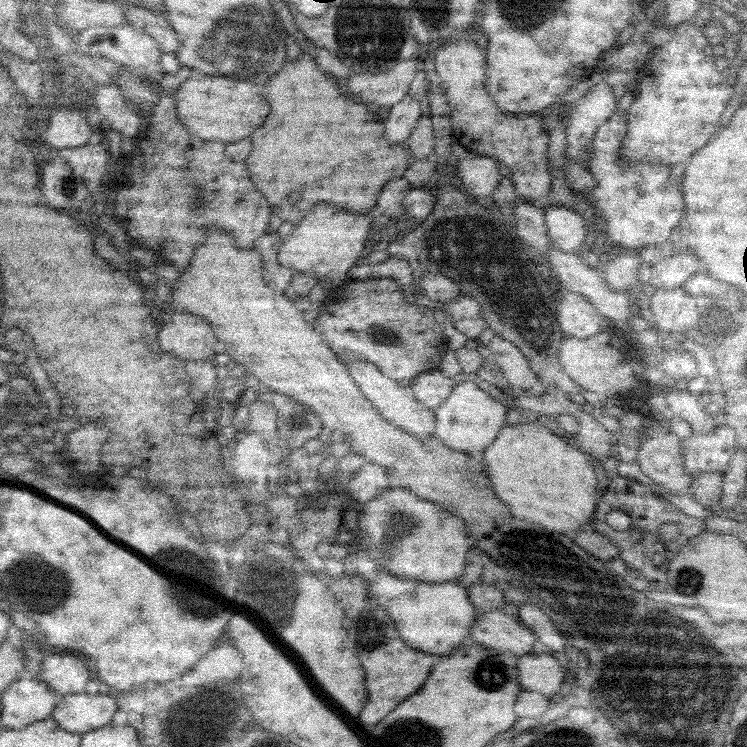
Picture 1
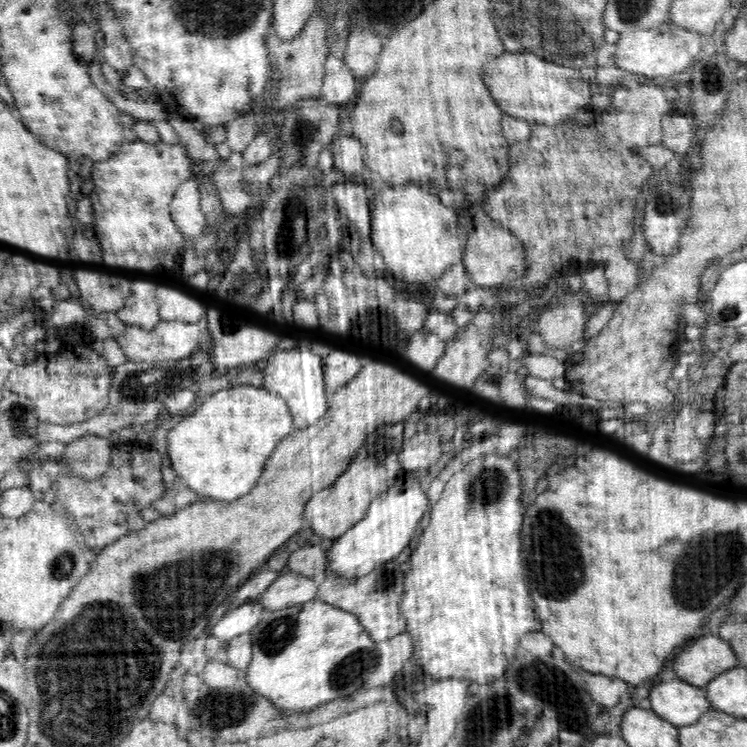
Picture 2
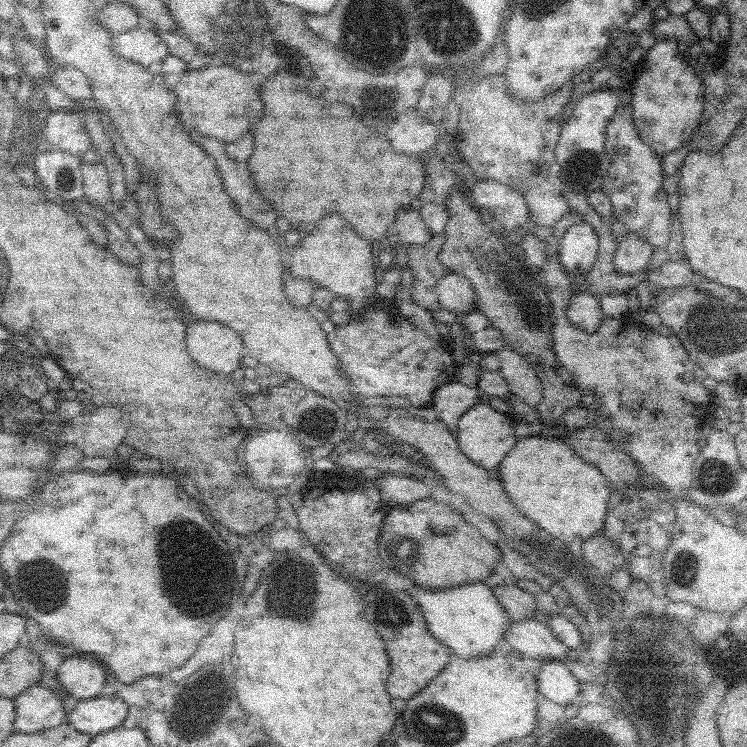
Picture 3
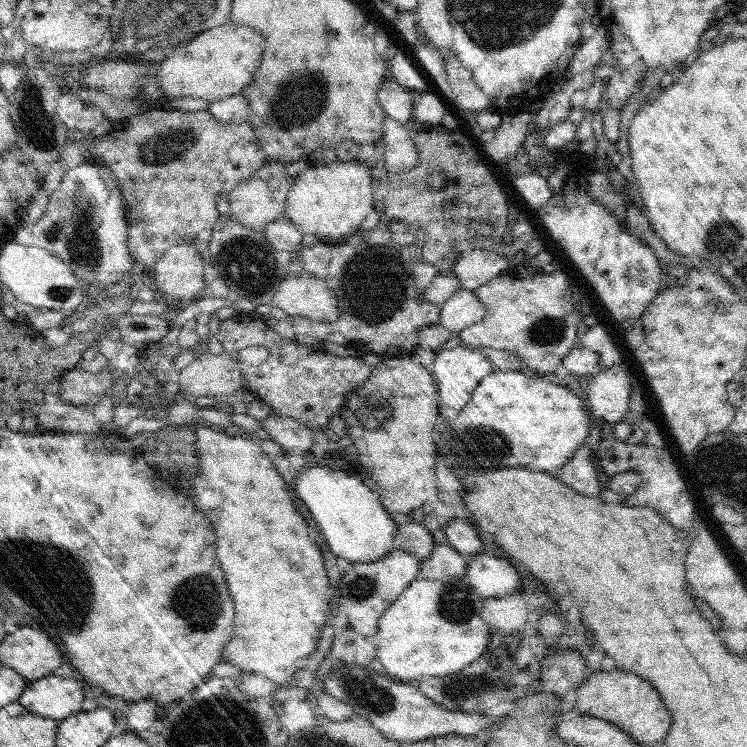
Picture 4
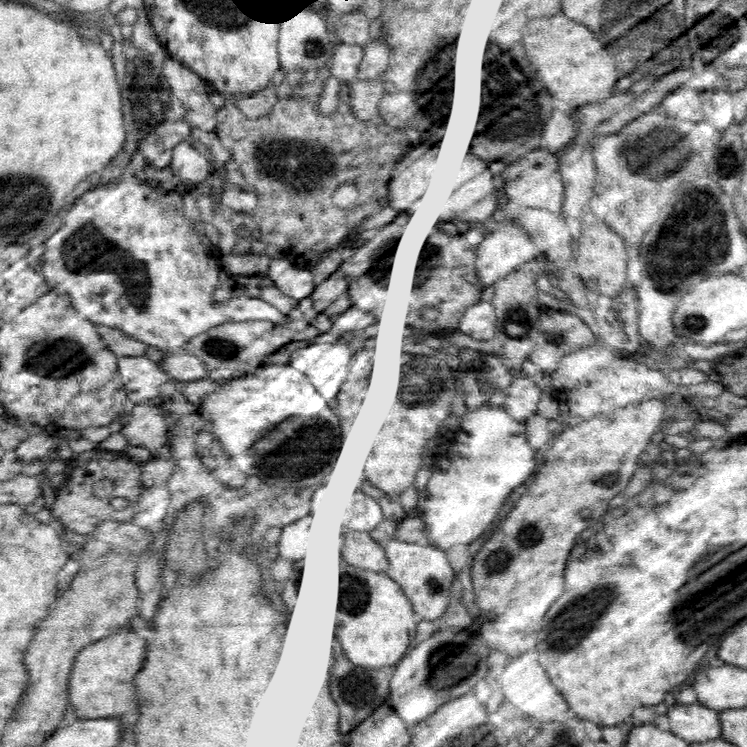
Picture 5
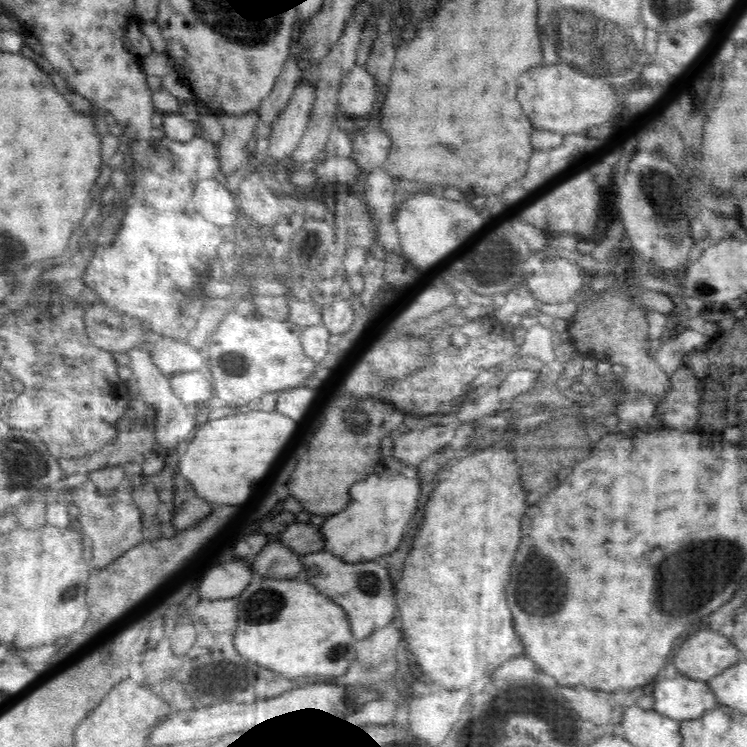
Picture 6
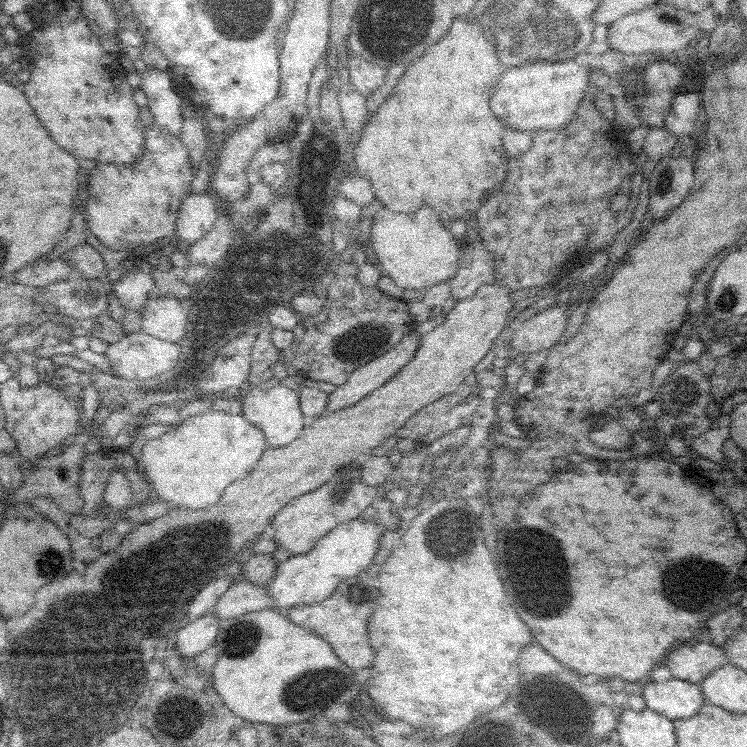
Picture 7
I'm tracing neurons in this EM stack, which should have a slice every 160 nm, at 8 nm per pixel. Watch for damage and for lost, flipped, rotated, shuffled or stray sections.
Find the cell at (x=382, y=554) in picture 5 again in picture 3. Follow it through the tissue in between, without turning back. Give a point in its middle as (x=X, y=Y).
(x=528, y=637)

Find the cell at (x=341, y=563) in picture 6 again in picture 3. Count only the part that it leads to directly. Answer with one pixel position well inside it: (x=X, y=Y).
(x=415, y=656)

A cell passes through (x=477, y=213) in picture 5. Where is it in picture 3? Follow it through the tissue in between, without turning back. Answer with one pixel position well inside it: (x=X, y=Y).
(x=333, y=258)

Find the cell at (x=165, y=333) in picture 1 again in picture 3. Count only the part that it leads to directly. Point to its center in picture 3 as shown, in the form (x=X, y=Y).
(x=214, y=347)

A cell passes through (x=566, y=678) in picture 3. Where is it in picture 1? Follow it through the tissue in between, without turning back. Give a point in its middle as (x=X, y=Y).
(x=540, y=674)

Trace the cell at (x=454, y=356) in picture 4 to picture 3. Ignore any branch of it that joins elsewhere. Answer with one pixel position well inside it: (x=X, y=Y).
(x=483, y=435)

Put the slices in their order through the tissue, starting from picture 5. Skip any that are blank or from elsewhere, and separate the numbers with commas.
5, 4, 6, 2, 7, 1, 3

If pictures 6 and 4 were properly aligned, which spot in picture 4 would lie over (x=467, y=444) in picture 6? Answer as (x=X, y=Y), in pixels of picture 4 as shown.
(x=272, y=453)

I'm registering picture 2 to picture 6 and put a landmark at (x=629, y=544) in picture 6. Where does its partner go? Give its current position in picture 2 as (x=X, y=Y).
(x=643, y=531)

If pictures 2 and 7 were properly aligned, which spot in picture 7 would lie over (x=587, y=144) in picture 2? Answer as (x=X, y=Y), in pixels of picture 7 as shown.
(x=590, y=134)

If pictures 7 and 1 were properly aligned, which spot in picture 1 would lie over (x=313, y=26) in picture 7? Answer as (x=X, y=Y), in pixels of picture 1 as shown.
(x=441, y=21)

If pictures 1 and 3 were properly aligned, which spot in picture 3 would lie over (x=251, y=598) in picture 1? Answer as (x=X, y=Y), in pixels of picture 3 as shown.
(x=266, y=567)

